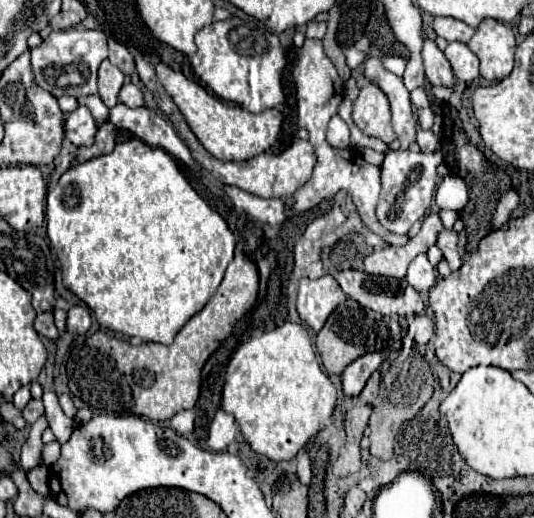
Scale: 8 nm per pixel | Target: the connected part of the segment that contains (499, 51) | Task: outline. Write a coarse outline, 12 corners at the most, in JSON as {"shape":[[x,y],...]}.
{"shape":[[484,19],[468,41],[480,75],[512,73],[516,37],[508,25]]}

